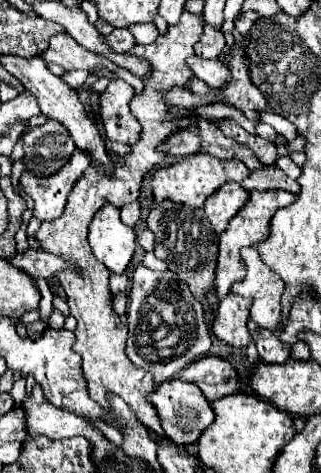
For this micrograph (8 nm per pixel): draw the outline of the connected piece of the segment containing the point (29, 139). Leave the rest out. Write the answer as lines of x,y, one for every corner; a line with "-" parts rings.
55,120
29,130
23,136
25,170
33,176
47,178
57,174
75,152
71,136

